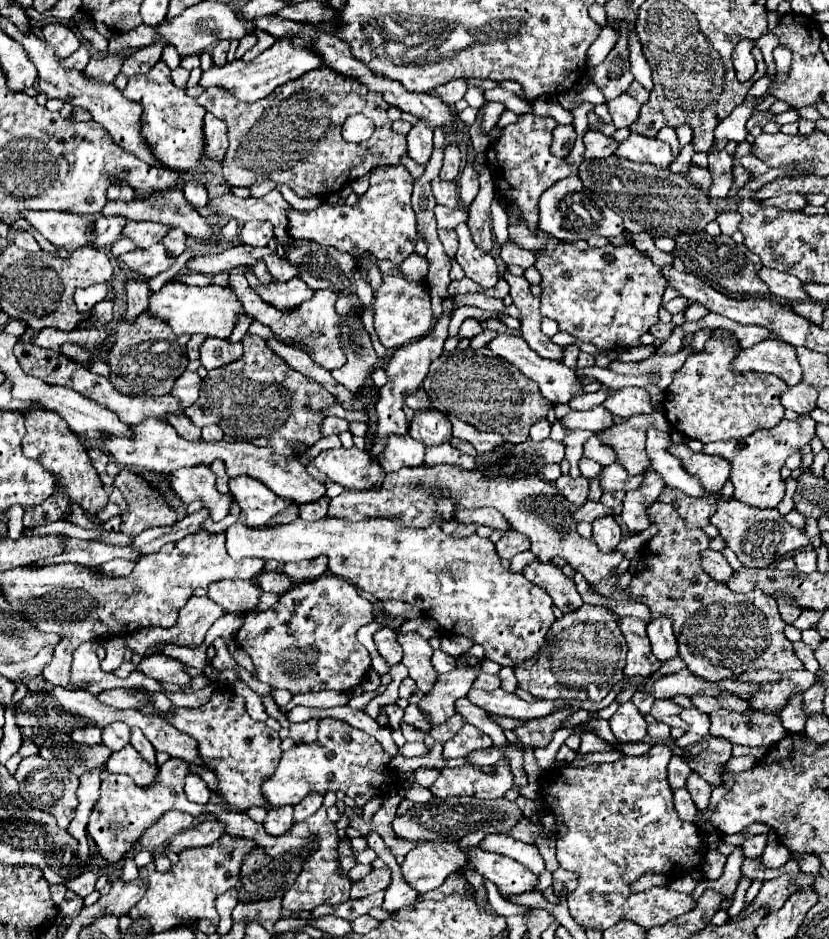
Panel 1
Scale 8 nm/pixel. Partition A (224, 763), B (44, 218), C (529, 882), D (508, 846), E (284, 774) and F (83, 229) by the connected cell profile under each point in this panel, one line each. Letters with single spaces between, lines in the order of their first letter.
A
B F
C
D
E

